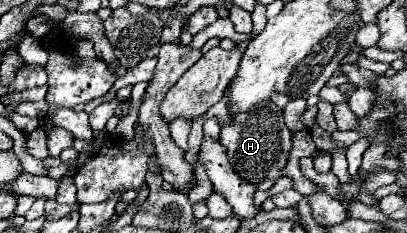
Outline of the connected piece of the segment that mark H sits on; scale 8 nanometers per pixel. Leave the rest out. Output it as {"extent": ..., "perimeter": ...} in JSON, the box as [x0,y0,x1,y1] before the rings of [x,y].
{"extent":[220,102,292,184],"perimeter":[[[268,102],[258,112],[234,116],[234,124],[222,128],[220,144],[224,144],[234,172],[250,184],[260,184],[266,178],[278,180],[282,176],[282,170],[288,164],[288,152],[292,148],[292,132],[284,130],[282,112],[272,102]]]}

